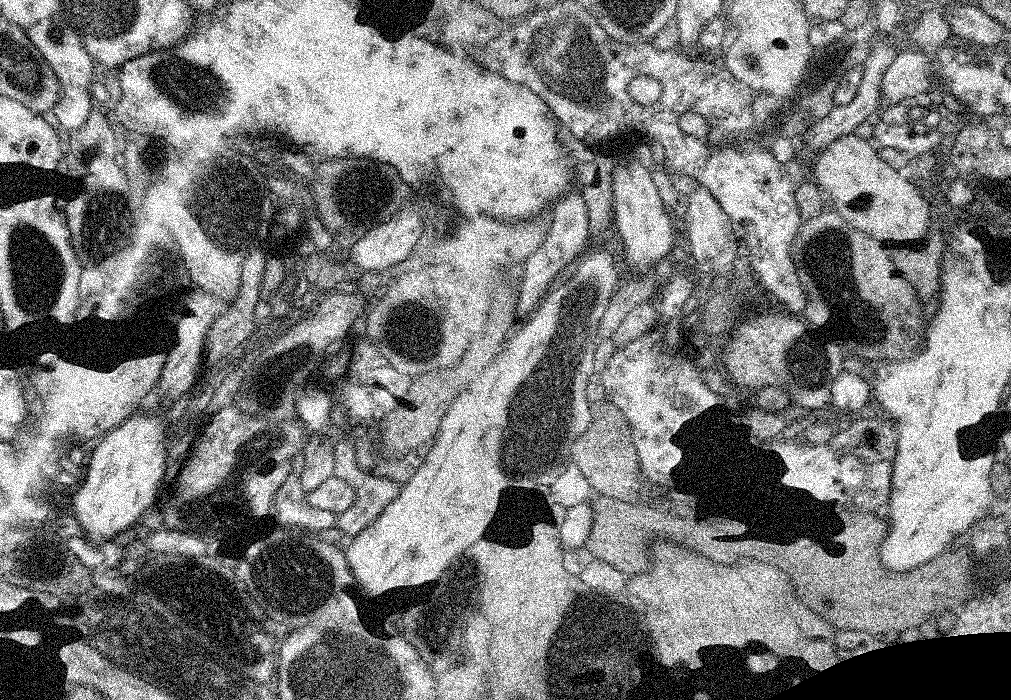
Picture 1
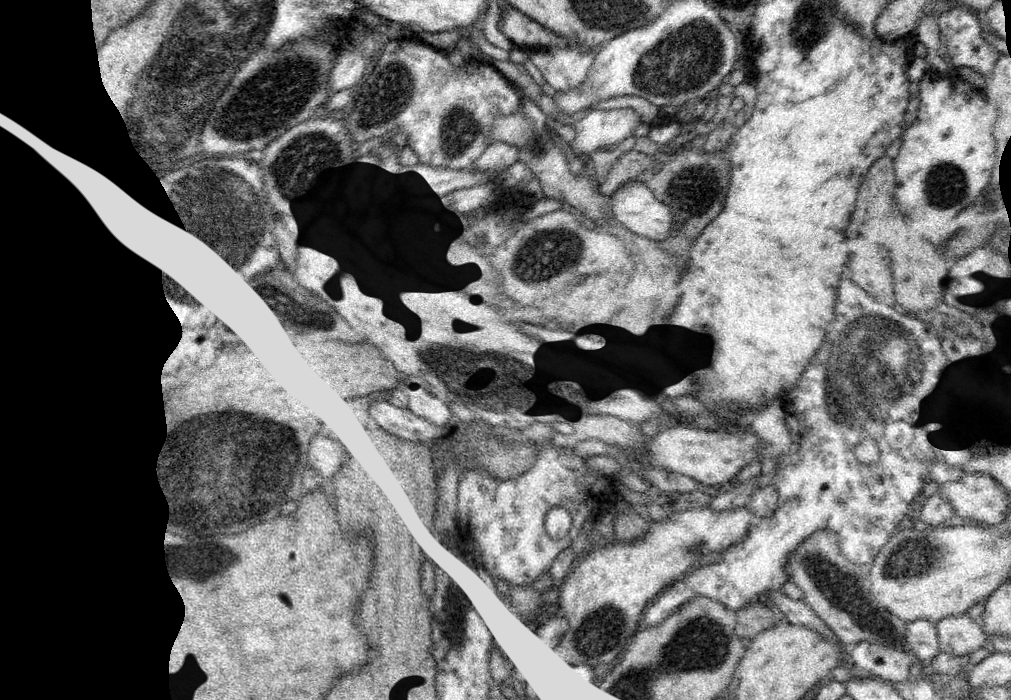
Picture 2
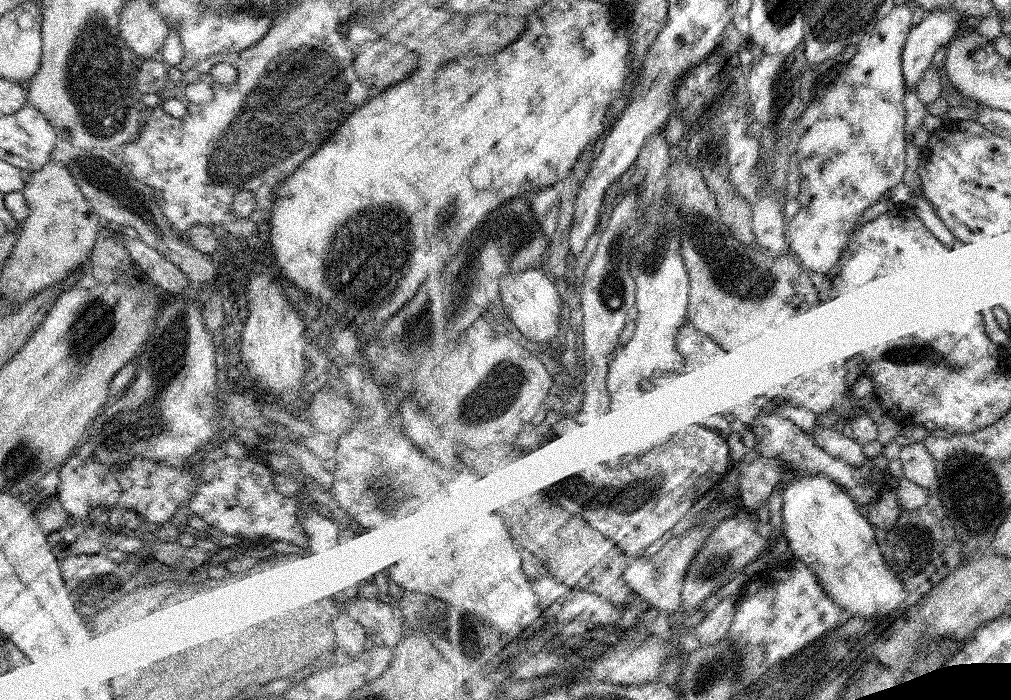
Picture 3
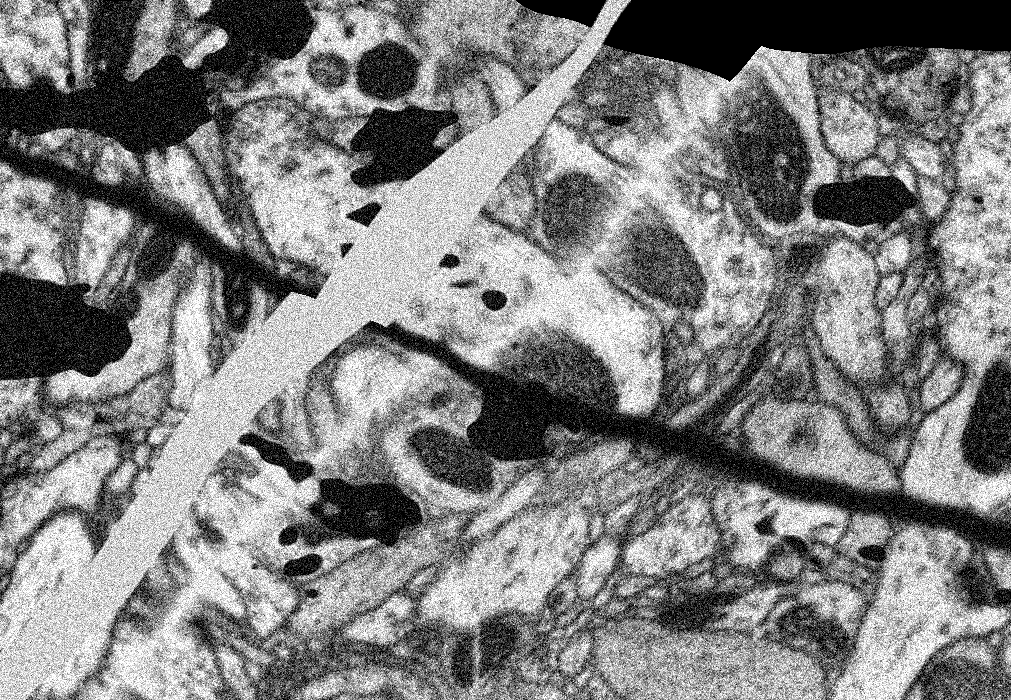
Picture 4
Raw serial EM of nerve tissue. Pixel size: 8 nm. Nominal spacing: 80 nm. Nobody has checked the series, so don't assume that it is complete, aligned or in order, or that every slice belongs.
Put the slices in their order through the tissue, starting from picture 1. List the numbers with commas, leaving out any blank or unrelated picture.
1, 2, 3, 4

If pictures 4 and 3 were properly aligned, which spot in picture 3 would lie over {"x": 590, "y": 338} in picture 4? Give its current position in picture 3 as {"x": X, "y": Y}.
{"x": 336, "y": 204}

